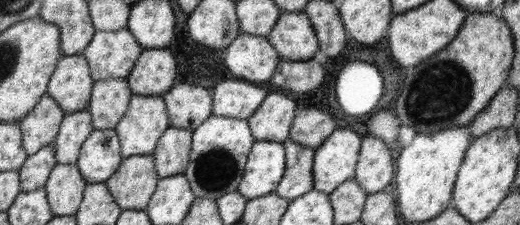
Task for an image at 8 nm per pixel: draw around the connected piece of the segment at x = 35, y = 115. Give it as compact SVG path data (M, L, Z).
M43 95L37 105L19 121L23 133L23 147L28 156L53 144L65 114L52 97Z

